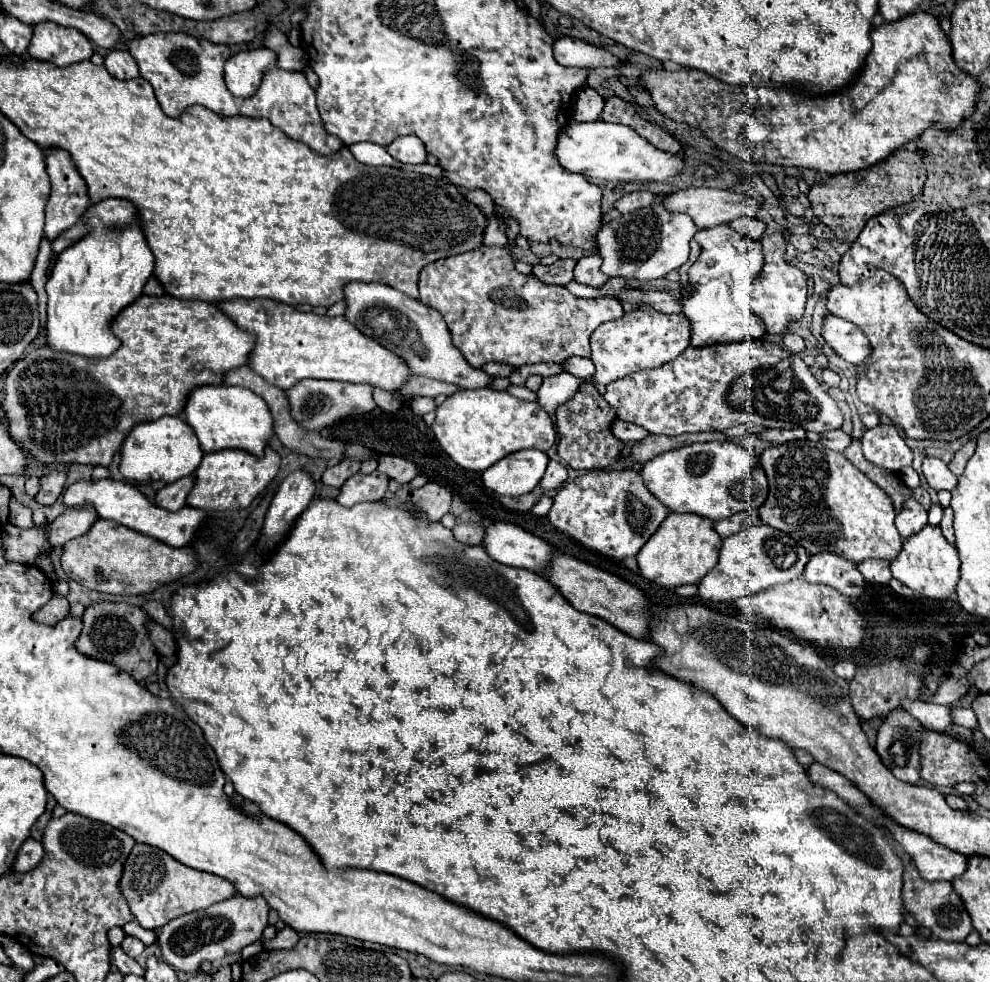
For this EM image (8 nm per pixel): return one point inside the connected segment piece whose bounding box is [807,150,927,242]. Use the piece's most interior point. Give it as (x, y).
(844, 203)

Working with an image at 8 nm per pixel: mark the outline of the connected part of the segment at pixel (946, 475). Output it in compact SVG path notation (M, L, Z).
M927 456L923 460L923 474L927 478L927 484L937 492L939 490L953 490L957 486L957 476L939 458Z

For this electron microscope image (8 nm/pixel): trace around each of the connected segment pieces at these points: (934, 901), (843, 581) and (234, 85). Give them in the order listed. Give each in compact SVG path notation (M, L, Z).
M911 860L905 862L905 874L903 874L903 904L905 910L925 928L933 932L935 938L941 940L951 940L951 942L961 942L967 938L967 934L973 930L971 918L965 910L963 900L959 894L953 890L953 884L947 880L937 880L937 882L927 882L919 876L915 864Z
M829 552L811 556L803 576L807 582L825 582L841 590L841 594L853 598L859 598L867 588L867 580L859 572L855 562Z
M269 48L243 50L233 54L225 62L225 84L233 96L249 98L257 92L261 78L271 62L277 60L277 52Z

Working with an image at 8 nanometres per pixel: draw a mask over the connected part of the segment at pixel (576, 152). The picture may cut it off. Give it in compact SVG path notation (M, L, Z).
M571 120L571 124L563 126L557 144L555 144L555 158L557 162L569 170L583 174L591 180L667 180L679 174L683 160L675 154L657 150L655 146L649 146L645 138L637 136L635 130L629 130L629 126L621 124L609 124L609 122L577 122Z

